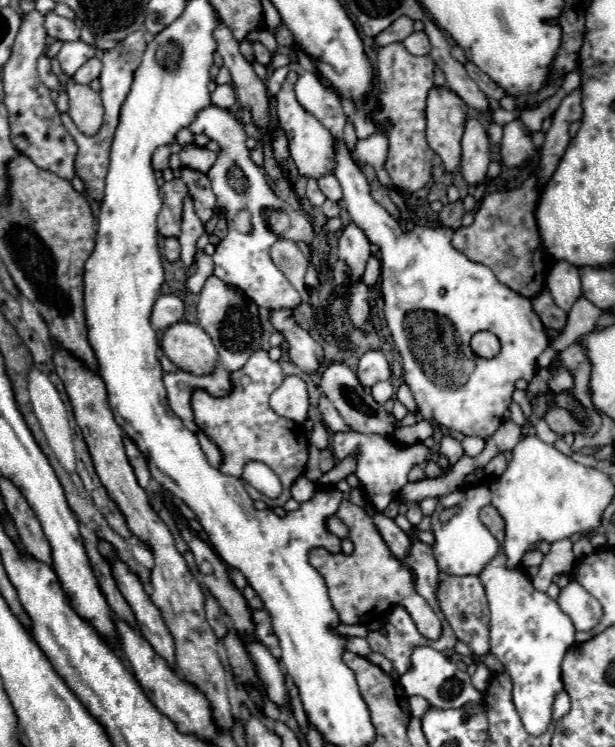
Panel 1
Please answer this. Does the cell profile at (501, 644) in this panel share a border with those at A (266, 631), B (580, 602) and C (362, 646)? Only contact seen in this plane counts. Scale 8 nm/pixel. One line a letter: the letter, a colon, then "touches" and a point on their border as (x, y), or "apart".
A: apart
B: touches (567, 615)
C: apart

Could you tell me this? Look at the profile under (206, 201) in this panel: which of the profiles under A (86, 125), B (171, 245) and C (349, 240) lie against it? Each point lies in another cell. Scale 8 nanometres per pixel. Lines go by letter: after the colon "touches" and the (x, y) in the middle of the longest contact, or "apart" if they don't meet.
A: apart
B: apart
C: apart

